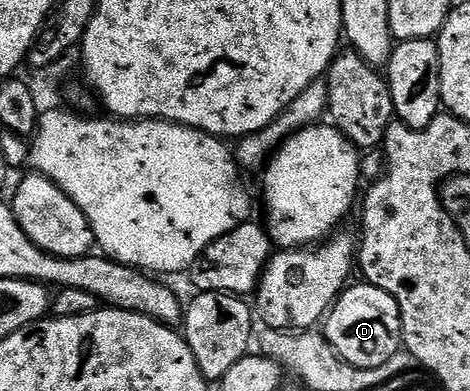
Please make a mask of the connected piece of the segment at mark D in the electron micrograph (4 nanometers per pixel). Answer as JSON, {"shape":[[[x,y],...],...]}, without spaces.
{"shape":[[[359,281],[356,287],[348,286],[337,299],[338,306],[330,316],[331,323],[324,322],[322,334],[329,337],[329,347],[336,356],[360,371],[377,369],[385,361],[396,358],[403,347],[403,322],[397,301],[385,289]]]}

